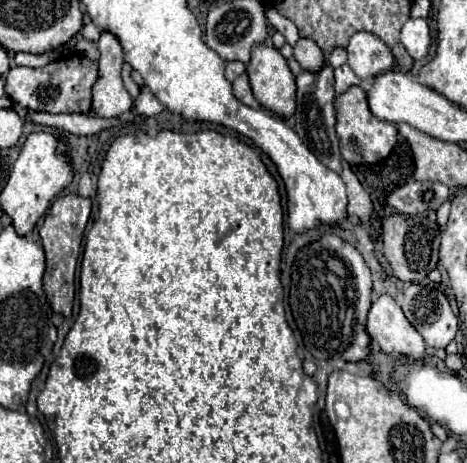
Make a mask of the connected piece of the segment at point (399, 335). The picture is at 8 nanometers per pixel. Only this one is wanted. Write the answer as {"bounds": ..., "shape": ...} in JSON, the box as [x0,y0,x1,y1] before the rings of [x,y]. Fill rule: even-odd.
{"bounds":[367,294,427,360],"shape":[[[383,294],[383,296],[377,296],[369,308],[369,314],[367,314],[367,334],[371,336],[371,342],[381,348],[383,352],[395,356],[395,358],[413,358],[413,360],[419,360],[427,354],[427,348],[425,348],[425,342],[421,338],[421,334],[409,324],[409,320],[405,318],[401,306],[393,300],[393,296],[389,294]]]}

